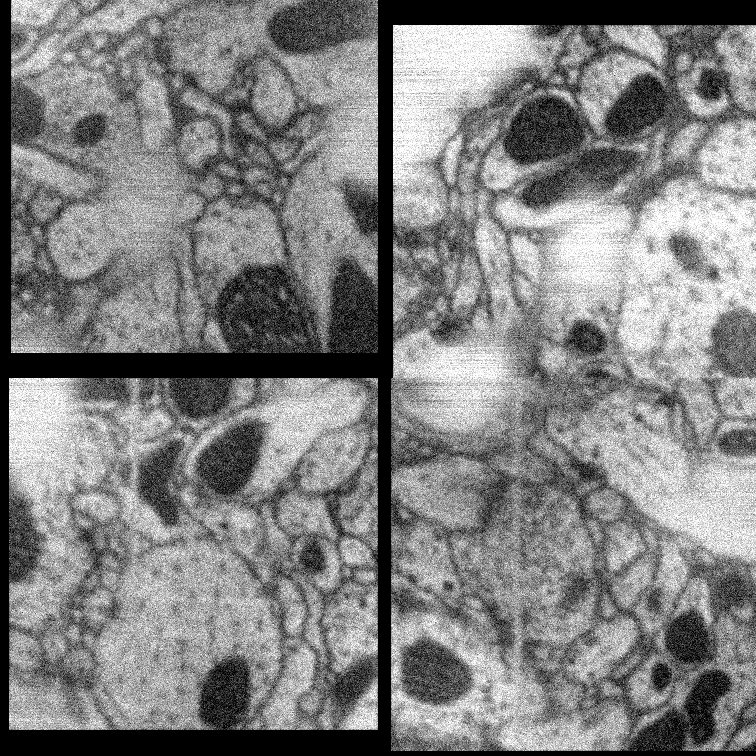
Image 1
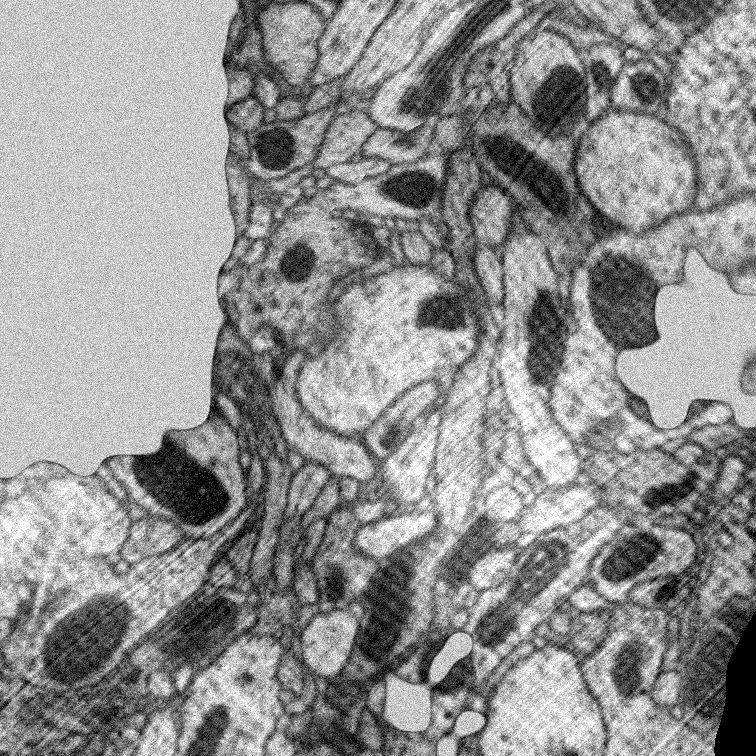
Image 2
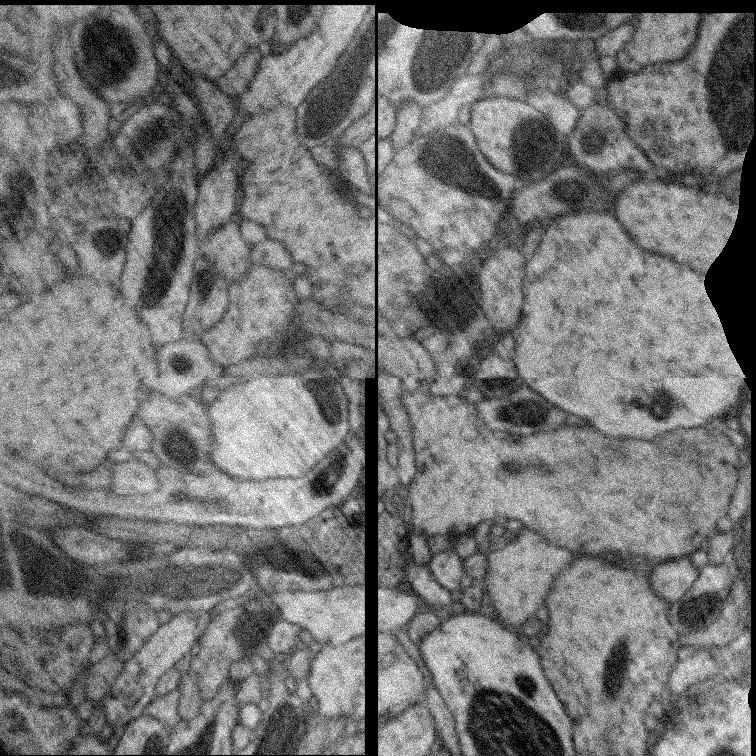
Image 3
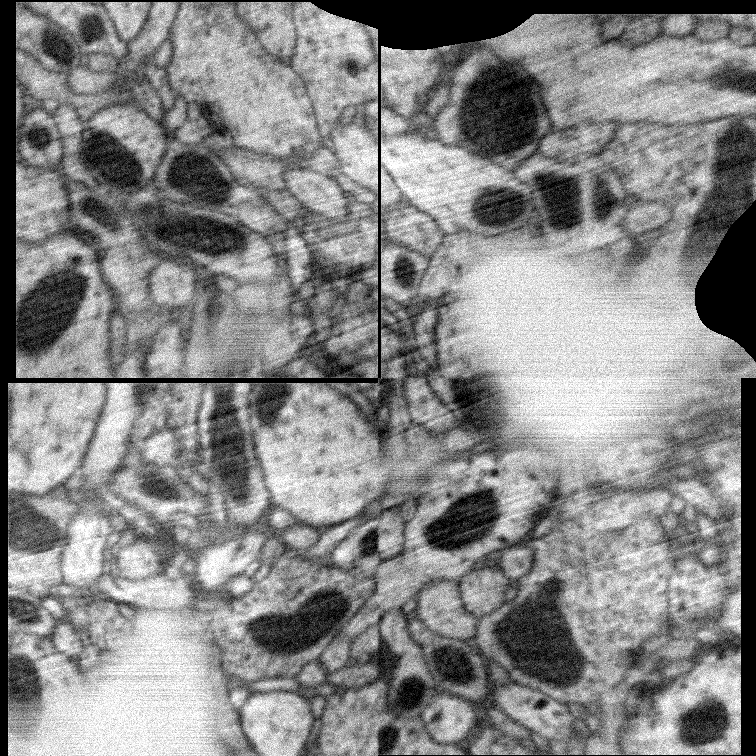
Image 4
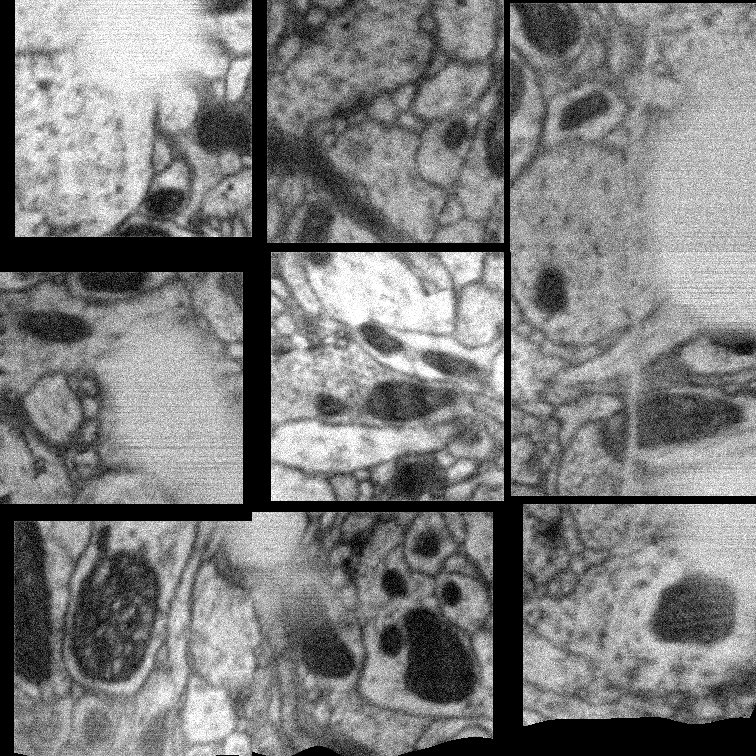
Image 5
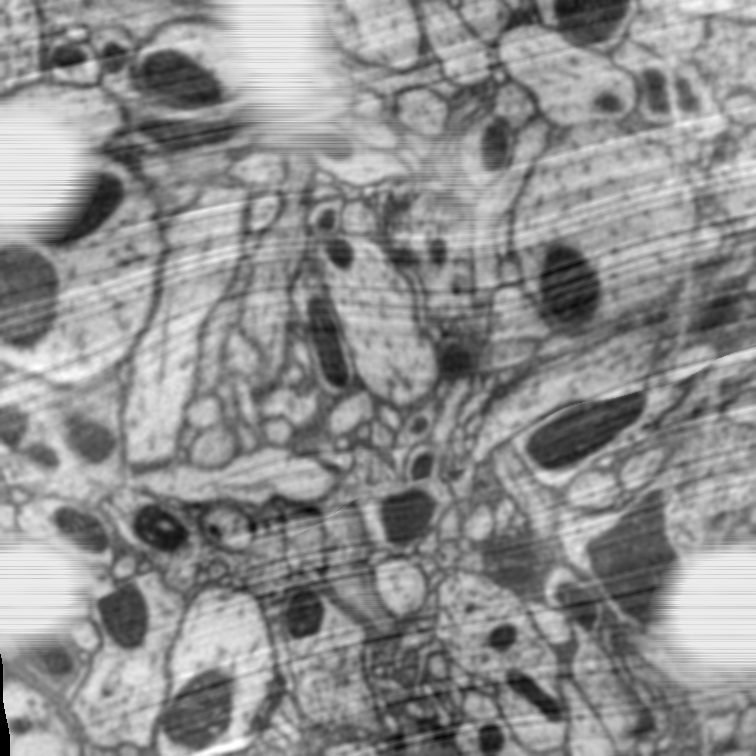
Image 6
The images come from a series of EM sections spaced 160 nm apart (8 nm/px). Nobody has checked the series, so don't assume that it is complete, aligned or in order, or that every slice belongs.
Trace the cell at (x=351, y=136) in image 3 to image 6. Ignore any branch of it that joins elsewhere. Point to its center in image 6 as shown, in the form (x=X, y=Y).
(x=422, y=111)

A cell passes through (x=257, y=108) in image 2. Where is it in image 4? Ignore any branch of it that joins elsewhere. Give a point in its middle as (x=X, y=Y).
(x=410, y=226)

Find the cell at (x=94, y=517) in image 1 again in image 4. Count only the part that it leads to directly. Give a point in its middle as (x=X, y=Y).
(x=645, y=216)

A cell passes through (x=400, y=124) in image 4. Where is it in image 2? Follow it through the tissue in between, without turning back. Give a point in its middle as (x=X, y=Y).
(x=291, y=32)

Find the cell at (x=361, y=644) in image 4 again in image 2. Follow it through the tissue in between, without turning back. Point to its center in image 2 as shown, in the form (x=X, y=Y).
(x=278, y=478)

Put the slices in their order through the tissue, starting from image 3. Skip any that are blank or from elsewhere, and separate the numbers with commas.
3, 5, 1, 4, 6, 2

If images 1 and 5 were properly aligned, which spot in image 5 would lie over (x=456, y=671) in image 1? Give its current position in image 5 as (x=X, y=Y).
(x=679, y=598)

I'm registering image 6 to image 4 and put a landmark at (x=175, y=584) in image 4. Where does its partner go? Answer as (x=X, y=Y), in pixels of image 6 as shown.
(x=263, y=467)

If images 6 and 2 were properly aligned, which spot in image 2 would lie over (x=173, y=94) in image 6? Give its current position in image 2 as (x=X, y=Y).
(x=561, y=121)

